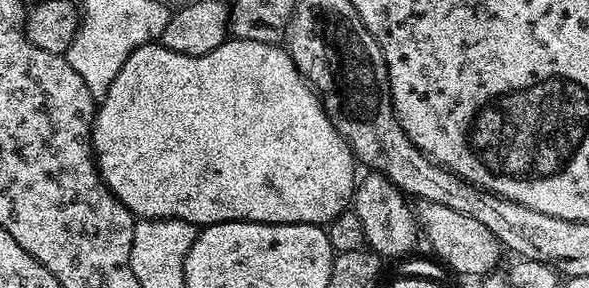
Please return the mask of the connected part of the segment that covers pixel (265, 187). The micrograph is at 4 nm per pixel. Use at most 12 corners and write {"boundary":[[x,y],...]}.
{"boundary":[[160,42],[91,133],[134,217],[328,225],[355,157],[284,47]]}

